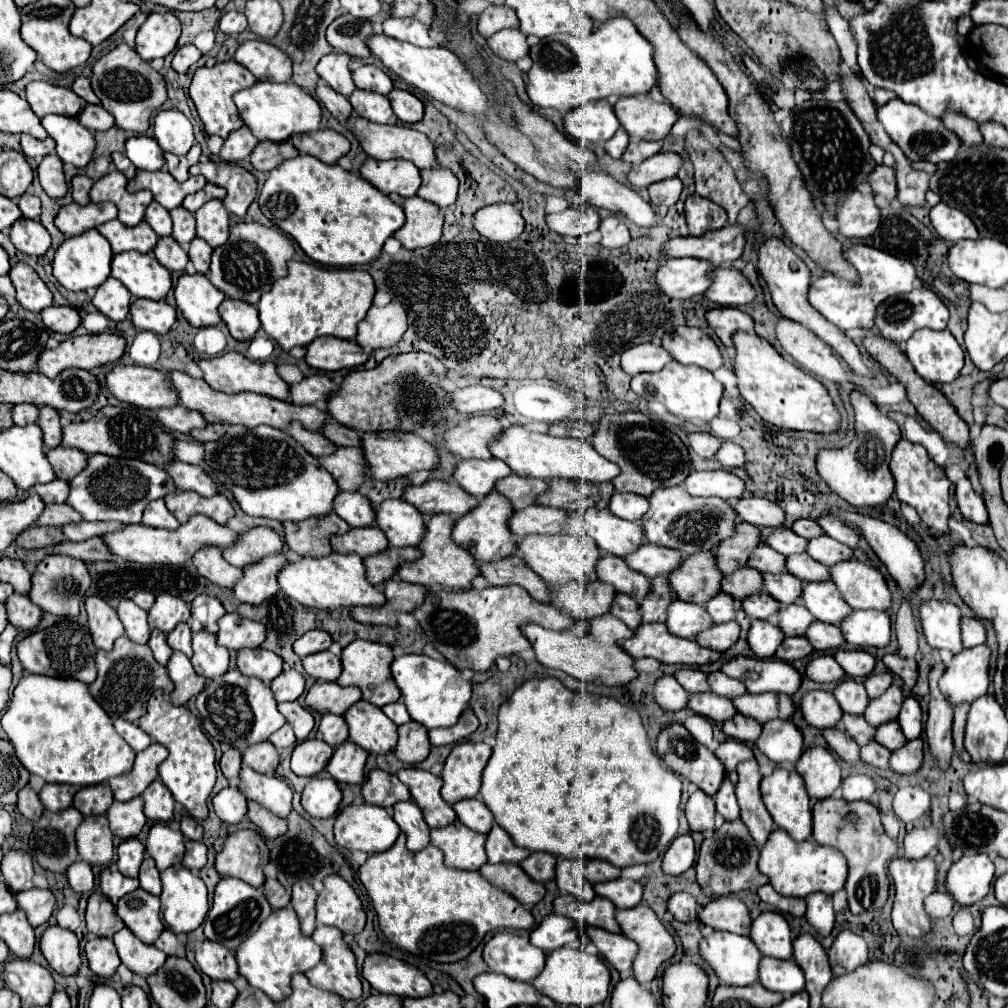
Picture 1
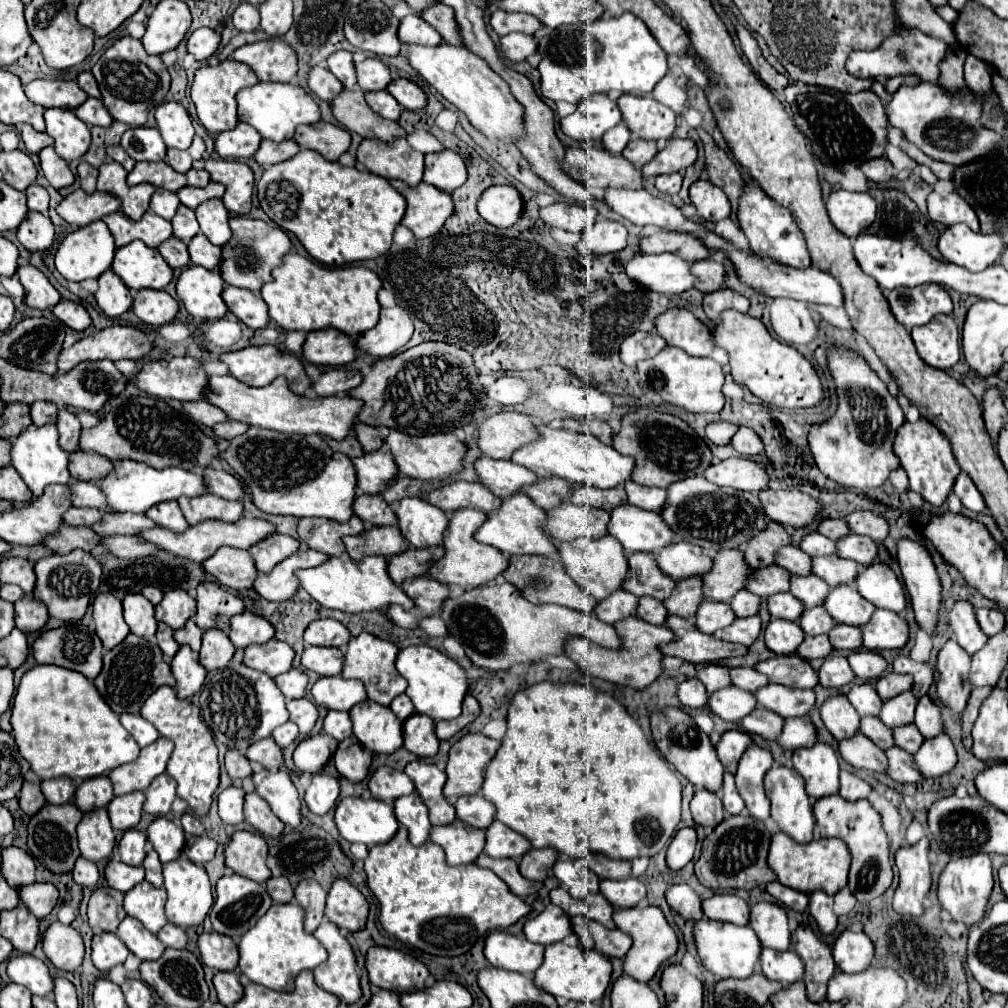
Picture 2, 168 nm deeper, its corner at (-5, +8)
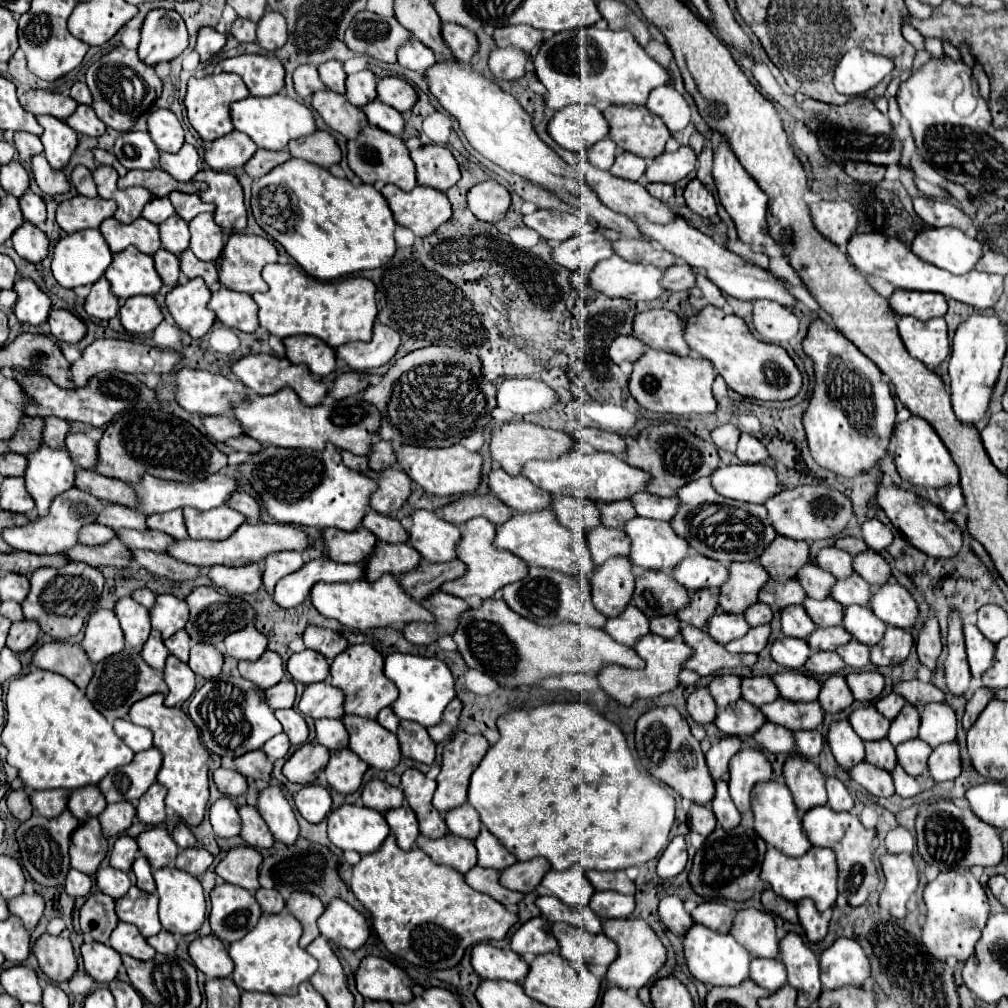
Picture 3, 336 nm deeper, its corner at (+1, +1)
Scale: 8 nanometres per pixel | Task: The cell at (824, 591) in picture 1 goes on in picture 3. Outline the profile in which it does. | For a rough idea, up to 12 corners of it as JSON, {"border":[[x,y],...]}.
{"border":[[850,605],[844,629],[868,647],[880,643],[886,623],[870,607]]}

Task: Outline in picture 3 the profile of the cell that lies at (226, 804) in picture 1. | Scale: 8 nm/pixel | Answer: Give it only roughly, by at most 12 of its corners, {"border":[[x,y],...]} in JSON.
{"border":[[220,797],[208,815],[218,837],[236,837],[240,817],[232,799]]}

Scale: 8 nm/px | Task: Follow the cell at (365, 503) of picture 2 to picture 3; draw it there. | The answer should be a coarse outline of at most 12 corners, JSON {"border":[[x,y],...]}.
{"border":[[368,511],[364,527],[384,543],[406,543],[398,519]]}

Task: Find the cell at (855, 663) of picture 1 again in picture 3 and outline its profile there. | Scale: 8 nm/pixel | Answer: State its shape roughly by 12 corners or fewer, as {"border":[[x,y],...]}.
{"border":[[852,671],[846,681],[858,703],[884,691],[878,671]]}

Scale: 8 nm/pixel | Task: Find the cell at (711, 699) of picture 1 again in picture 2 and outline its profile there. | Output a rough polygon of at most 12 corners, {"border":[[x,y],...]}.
{"border":[[730,686],[708,694],[708,708],[740,722],[756,708],[754,694]]}

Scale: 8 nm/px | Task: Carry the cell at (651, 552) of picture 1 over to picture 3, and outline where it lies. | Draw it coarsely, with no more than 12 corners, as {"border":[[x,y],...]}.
{"border":[[688,555],[672,577],[694,593],[720,587],[728,569],[704,555]]}

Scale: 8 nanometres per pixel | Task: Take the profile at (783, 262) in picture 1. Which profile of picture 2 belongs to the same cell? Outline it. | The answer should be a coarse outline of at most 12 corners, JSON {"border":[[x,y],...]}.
{"border":[[756,184],[744,186],[738,222],[750,248],[808,268],[790,212]]}

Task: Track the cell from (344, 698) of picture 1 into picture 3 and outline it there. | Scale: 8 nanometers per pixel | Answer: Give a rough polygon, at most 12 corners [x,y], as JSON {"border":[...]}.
{"border":[[330,683],[306,687],[298,709],[312,719],[340,719],[344,695]]}

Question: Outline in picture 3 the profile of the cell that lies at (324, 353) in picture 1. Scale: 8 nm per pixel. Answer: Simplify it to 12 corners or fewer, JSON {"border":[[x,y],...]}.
{"border":[[314,336],[286,337],[286,359],[314,375],[334,371],[334,349]]}

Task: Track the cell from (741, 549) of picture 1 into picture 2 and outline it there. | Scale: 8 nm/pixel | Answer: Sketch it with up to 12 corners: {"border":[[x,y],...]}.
{"border":[[770,520],[748,540],[744,562],[754,570],[774,562],[774,550],[790,544],[784,526]]}

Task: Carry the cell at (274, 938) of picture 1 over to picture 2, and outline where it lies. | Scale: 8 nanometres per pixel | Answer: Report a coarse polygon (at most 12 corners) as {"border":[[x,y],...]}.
{"border":[[296,902],[272,904],[240,944],[240,970],[270,990],[326,962]]}

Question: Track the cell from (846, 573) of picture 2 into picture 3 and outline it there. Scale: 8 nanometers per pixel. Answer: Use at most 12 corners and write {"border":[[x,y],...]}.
{"border":[[856,573],[838,579],[832,599],[868,605],[874,589]]}

